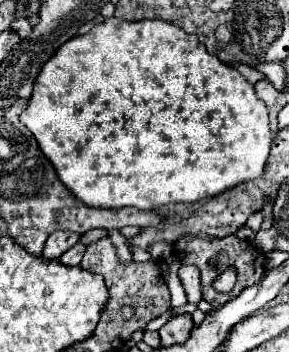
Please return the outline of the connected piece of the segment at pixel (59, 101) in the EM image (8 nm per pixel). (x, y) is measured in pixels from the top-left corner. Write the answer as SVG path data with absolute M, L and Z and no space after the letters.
M111 17L95 25L89 33L73 37L71 41L67 41L67 45L61 45L55 57L51 57L51 61L43 65L39 77L35 79L31 99L27 103L27 109L21 113L19 121L33 133L33 137L39 143L39 149L53 163L63 185L85 205L101 207L101 209L137 207L137 209L149 211L149 209L169 205L169 203L195 203L205 197L215 197L215 193L221 193L223 189L231 189L243 181L251 181L259 177L263 173L263 165L267 163L271 141L273 141L267 107L255 95L253 85L247 83L237 69L221 63L215 55L209 55L207 49L199 45L197 37L191 37L177 25L171 25L159 19L129 23L129 21Z

